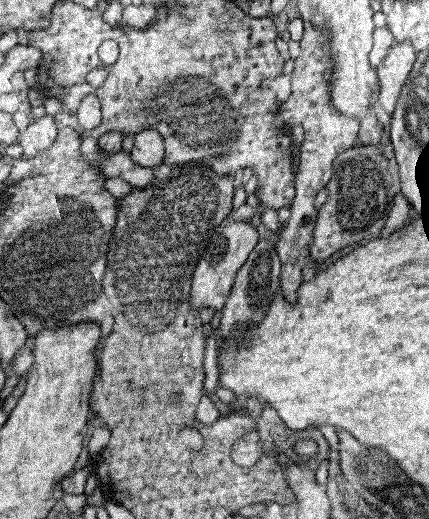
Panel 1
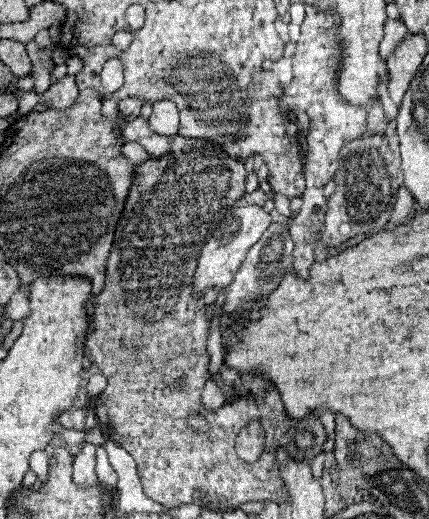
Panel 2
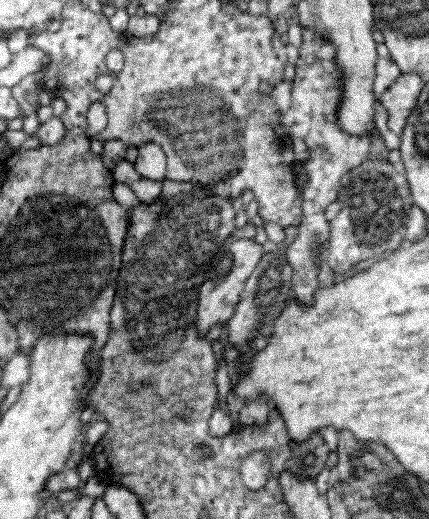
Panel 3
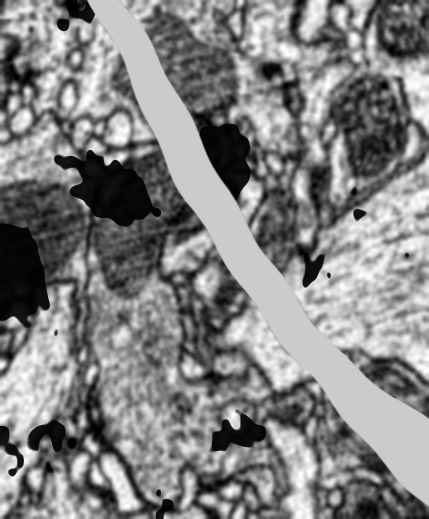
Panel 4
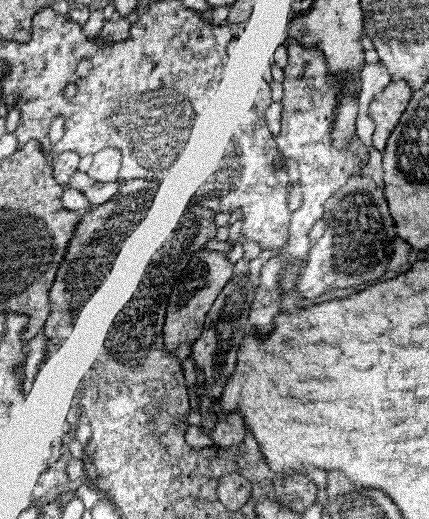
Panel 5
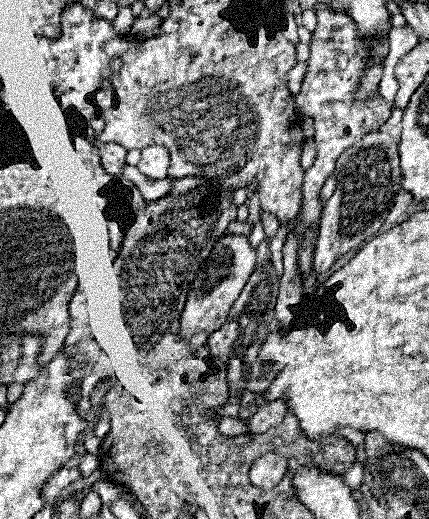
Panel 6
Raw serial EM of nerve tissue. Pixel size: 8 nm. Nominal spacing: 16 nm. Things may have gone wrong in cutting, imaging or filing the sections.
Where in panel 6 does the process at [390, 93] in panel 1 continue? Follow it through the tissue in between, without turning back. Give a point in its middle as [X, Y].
[412, 70]

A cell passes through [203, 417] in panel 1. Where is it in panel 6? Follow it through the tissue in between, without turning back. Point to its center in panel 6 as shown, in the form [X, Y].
[230, 427]

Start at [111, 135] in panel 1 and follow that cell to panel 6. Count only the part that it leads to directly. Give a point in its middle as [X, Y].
[113, 155]

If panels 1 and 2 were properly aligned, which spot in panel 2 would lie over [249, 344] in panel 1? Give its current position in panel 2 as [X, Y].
[256, 315]

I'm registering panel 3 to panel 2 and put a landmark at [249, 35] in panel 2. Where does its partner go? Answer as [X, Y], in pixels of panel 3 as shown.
[243, 56]

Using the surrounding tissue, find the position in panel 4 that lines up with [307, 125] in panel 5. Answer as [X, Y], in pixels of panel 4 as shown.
[271, 26]

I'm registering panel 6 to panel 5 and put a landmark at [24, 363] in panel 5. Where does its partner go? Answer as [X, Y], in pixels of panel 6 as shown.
[80, 384]

